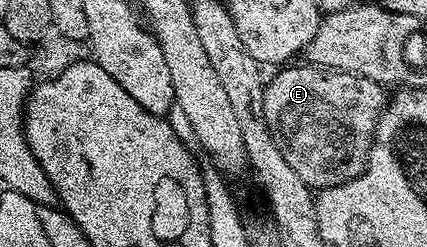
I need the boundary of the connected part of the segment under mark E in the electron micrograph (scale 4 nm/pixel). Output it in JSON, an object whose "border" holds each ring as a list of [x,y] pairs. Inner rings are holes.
{"border":[[[293,66],[282,67],[280,70],[274,71],[277,73],[273,77],[268,77],[265,93],[263,94],[265,121],[269,124],[270,128],[275,130],[275,139],[279,150],[283,154],[283,158],[287,158],[287,163],[291,165],[291,170],[295,170],[295,174],[299,174],[299,178],[303,178],[303,182],[314,190],[330,188],[336,184],[354,180],[354,178],[364,172],[366,164],[369,163],[369,151],[373,145],[373,135],[375,134],[377,119],[381,117],[381,112],[385,109],[387,103],[386,89],[382,85],[376,84],[371,78],[360,76],[359,74],[351,74],[350,72],[339,72],[336,68],[319,68],[316,66],[304,66],[305,68],[289,67]]]}

